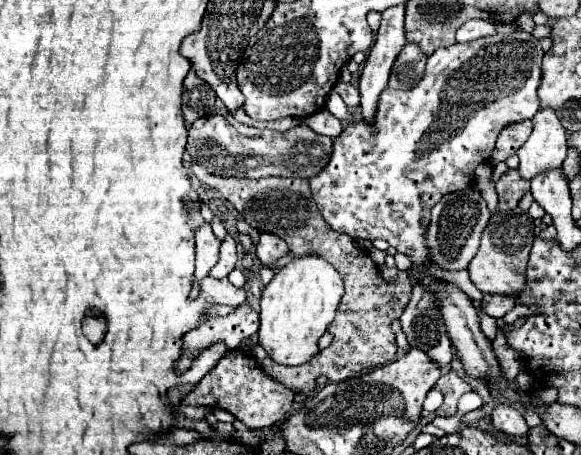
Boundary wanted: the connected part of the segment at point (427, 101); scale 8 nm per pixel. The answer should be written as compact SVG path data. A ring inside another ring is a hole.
M515 31L509 35L495 33L489 37L481 37L469 43L455 43L451 47L435 51L433 55L429 55L423 79L415 87L407 91L383 91L383 95L379 97L379 111L375 119L377 131L371 131L371 125L365 121L349 123L345 131L333 141L331 163L319 175L315 175L315 179L309 181L311 193L315 195L315 203L323 213L323 219L335 231L343 231L353 239L385 239L399 253L411 255L417 279L427 287L431 285L431 289L437 291L443 321L447 323L451 341L459 357L463 359L465 371L473 377L491 381L503 397L515 403L527 401L527 393L521 393L515 383L507 383L503 379L501 367L491 349L491 341L479 329L479 317L471 299L461 289L453 285L433 283L433 279L421 273L421 265L429 259L423 235L431 205L435 205L441 199L441 195L447 195L451 191L463 191L471 185L473 169L479 163L489 161L499 131L507 127L507 123L531 119L539 111L537 87L541 83L541 59L543 49L539 45L539 39L535 39L527 31Z

